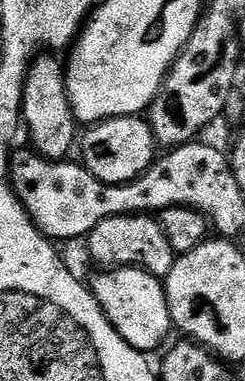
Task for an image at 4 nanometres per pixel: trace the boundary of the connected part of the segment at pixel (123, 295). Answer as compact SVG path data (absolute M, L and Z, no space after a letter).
M110 269L98 274L98 277L91 281L93 298L101 304L101 310L105 312L115 331L119 331L119 335L123 335L123 339L139 352L146 355L152 354L152 349L159 348L168 339L169 329L174 328L162 278L153 277L142 269Z

